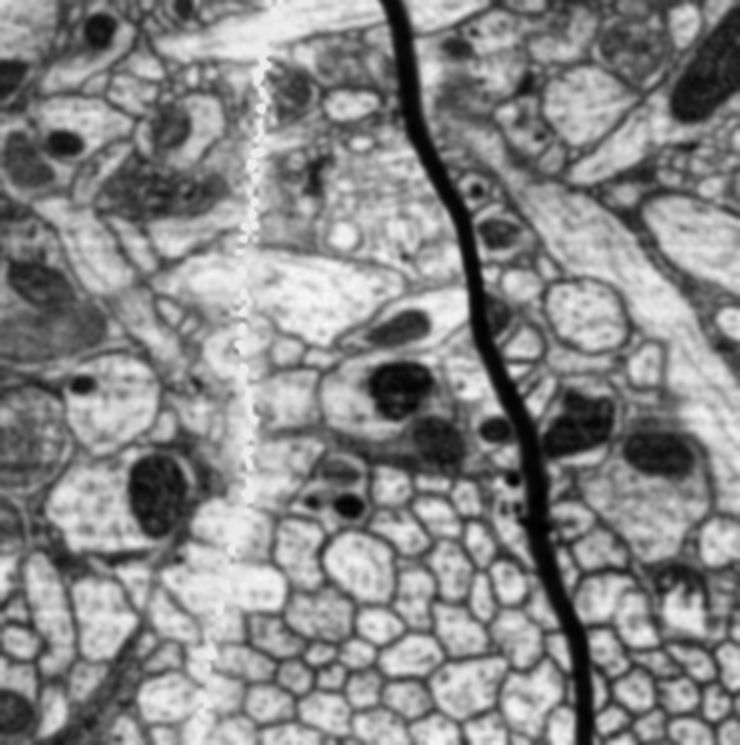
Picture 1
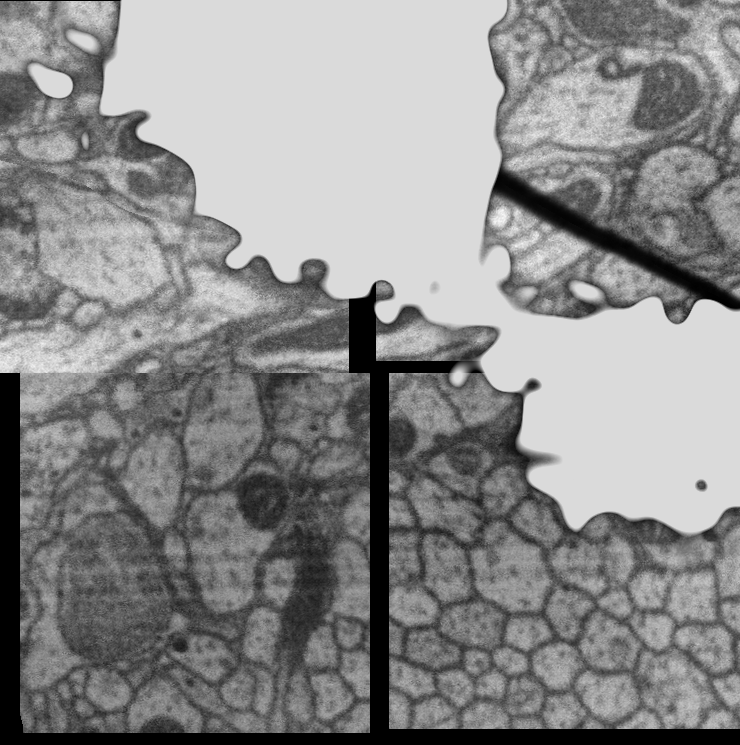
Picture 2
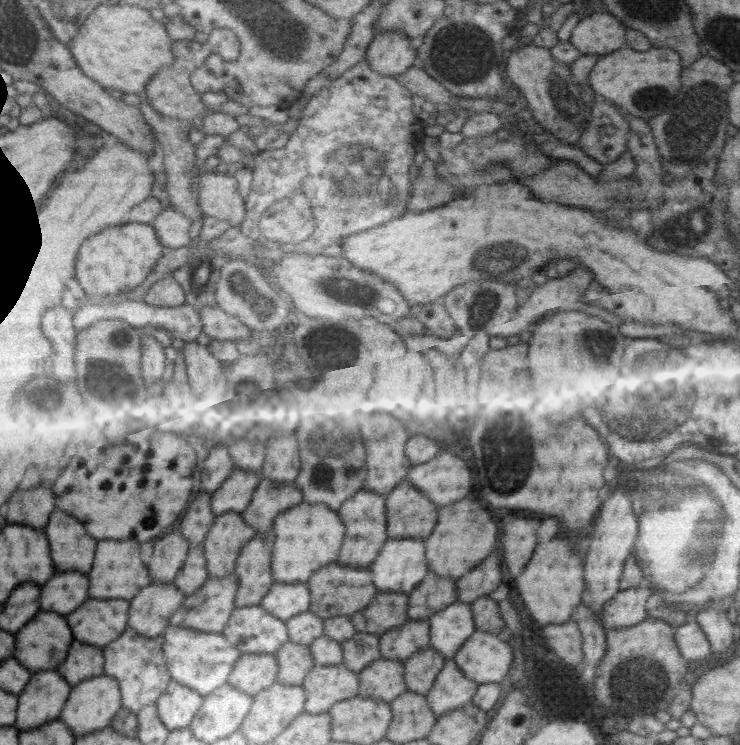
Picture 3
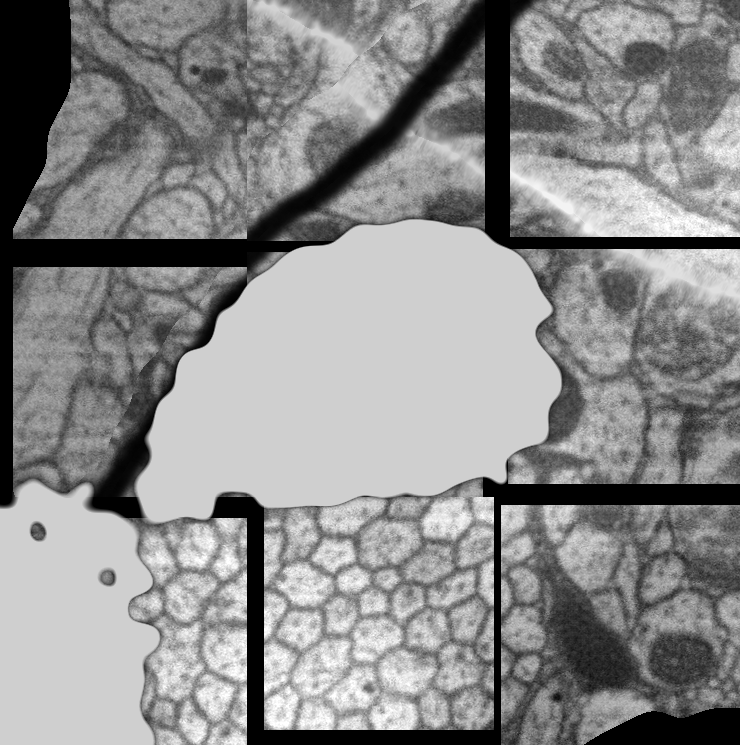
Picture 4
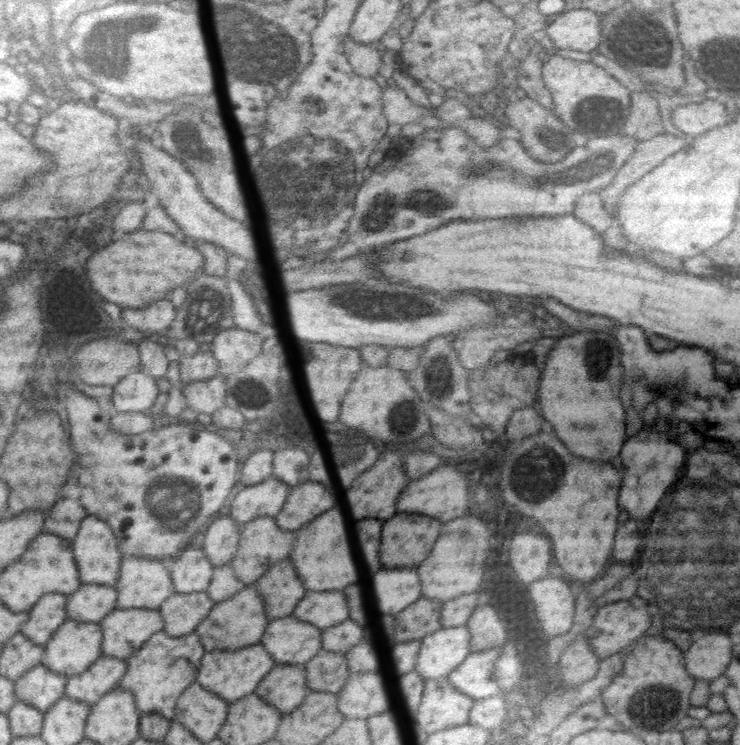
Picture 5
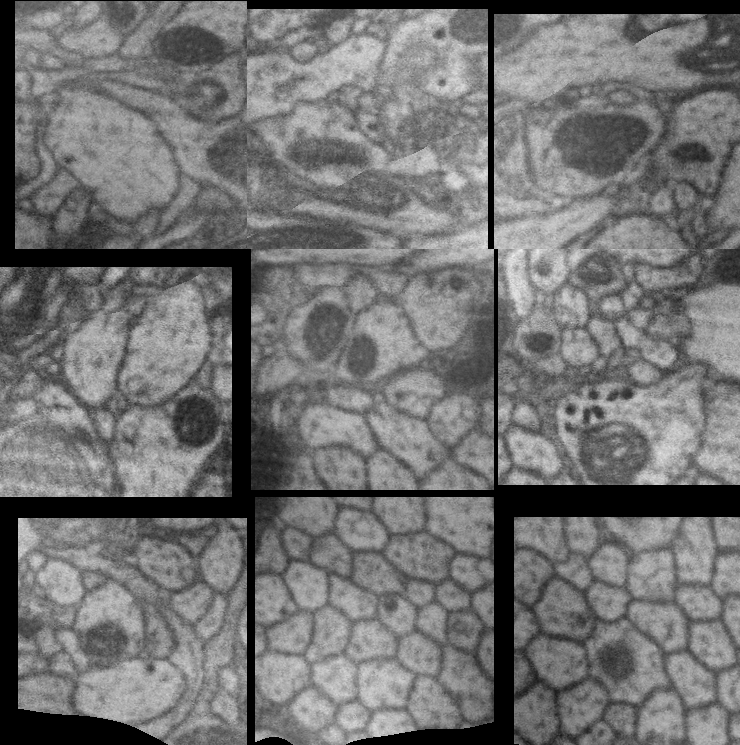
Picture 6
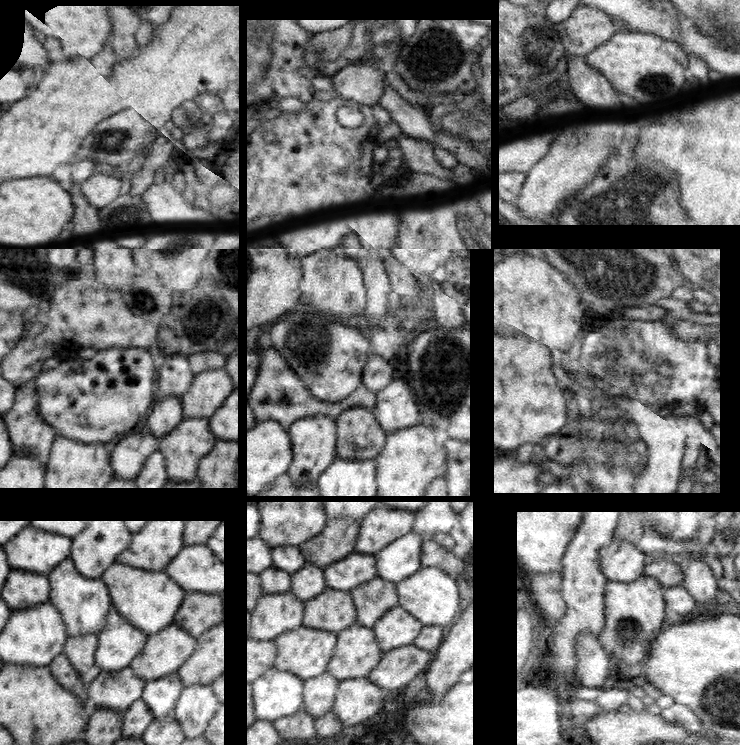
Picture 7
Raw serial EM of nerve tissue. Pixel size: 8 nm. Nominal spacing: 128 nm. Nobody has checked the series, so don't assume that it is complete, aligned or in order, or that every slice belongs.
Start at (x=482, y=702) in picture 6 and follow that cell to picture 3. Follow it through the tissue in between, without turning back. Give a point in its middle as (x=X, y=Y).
(x=270, y=711)

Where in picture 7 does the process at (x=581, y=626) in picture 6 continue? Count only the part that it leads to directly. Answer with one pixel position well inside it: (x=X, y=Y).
(x=151, y=547)

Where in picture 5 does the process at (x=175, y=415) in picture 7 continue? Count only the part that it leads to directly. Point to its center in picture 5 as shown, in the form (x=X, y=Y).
(x=220, y=539)

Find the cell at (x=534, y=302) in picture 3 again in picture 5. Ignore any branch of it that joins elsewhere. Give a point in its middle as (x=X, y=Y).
(x=473, y=349)

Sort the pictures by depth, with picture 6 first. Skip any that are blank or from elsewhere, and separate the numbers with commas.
6, 2, 5, 4, 3, 1, 7

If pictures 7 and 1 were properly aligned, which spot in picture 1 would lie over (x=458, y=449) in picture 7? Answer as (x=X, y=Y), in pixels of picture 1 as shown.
(x=142, y=553)

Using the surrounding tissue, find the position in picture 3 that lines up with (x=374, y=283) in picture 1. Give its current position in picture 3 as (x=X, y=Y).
(x=354, y=242)

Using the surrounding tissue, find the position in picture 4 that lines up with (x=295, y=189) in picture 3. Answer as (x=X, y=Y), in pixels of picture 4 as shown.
(x=291, y=179)

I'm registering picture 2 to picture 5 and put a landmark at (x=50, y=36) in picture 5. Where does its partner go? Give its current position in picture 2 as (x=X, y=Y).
(x=720, y=74)

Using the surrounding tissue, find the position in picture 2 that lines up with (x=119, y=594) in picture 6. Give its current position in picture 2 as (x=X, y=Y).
(x=168, y=696)

